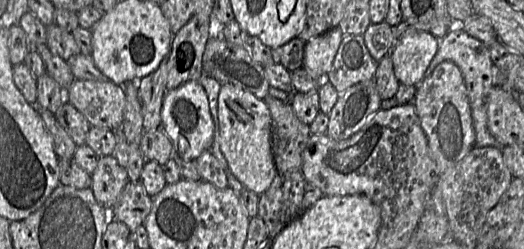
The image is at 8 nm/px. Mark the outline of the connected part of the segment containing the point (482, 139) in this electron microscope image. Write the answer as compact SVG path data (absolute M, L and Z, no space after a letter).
M463 29L448 31L439 42L438 51L430 62L427 70L431 70L432 67L437 66L443 61L455 63L462 73L476 134L475 146L492 146L502 150L504 145L490 134L487 127L487 96L492 86L502 86L504 84L506 72L500 72L493 64L489 46L470 36Z

